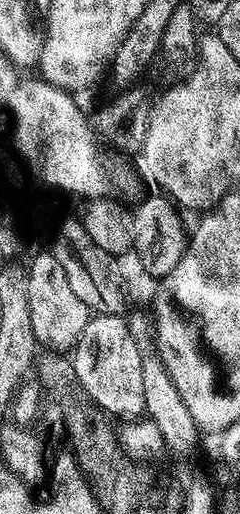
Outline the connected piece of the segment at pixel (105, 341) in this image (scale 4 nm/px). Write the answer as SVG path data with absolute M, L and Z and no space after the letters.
M97 314L89 318L85 331L79 337L79 343L72 351L72 366L75 367L80 386L105 414L132 419L143 414L145 405L145 396L142 395L142 351L139 342L133 338L131 324L124 319L121 314Z

